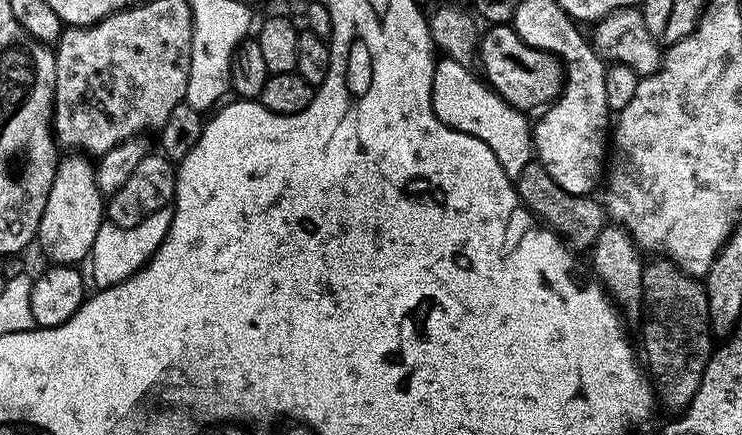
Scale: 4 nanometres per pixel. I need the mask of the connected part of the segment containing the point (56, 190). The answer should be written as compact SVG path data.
M68 154L56 165L50 194L36 231L38 245L52 259L49 261L53 265L68 266L83 261L91 253L94 238L106 216L106 204L96 185L95 174L93 161L84 154Z

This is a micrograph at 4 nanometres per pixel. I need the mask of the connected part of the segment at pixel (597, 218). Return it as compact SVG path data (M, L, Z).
M529 162L515 173L514 187L516 193L520 195L520 201L535 214L536 219L547 224L573 249L591 249L594 238L598 236L598 230L604 228L606 209L603 203L599 199L592 200L591 195L575 196L562 190L562 186L558 186L558 182L554 182L554 178L550 178L550 174L546 174L546 170L539 162Z

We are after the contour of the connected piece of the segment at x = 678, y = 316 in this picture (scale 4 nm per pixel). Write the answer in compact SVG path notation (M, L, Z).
M652 258L644 266L642 290L644 329L640 336L648 355L646 372L652 381L655 399L668 408L683 410L694 398L704 367L714 351L714 333L708 323L708 299L703 283L667 258Z

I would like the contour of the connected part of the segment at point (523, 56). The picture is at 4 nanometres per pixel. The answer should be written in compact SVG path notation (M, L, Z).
M494 24L485 29L478 40L479 71L493 91L508 104L521 110L539 109L545 103L544 91L547 88L559 90L564 87L564 66L552 53L522 42L508 24Z

